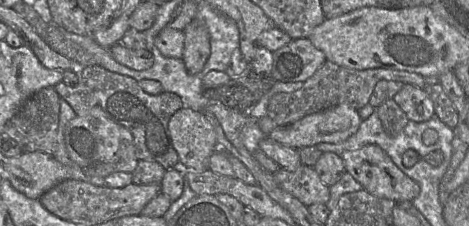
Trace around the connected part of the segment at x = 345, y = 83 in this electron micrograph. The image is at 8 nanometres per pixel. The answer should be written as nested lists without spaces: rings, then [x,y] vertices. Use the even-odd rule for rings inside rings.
[[[331,61],[325,63],[294,92],[280,92],[271,97],[267,107],[267,116],[278,126],[292,124],[301,118],[327,108],[346,103],[357,110],[369,103],[376,83],[380,80],[409,83],[419,88],[426,85],[425,77],[415,72],[398,69],[373,68],[355,70],[339,66]]]

